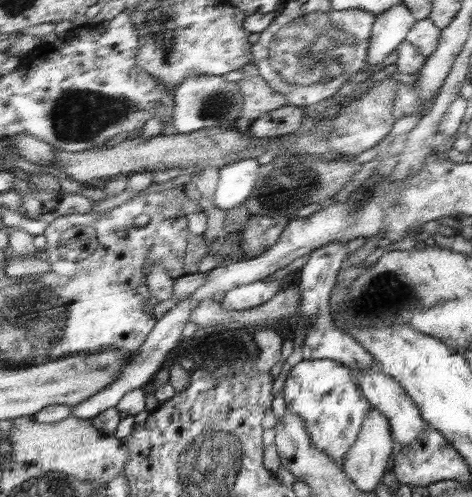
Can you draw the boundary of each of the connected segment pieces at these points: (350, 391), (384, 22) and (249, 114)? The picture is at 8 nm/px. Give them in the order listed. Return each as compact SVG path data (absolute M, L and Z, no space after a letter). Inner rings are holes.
M302 359L291 368L282 388L288 411L306 420L311 443L343 467L347 452L362 433L364 419L372 407L347 365L332 359Z
M403 4L376 15L375 28L371 35L370 58L372 65L378 65L388 58L402 44L417 20Z
M253 61L248 62L242 69L248 77L239 80L243 91L243 114L244 118L254 122L261 118L266 112L272 112L284 105L288 105L287 97L267 83L259 76L259 70Z

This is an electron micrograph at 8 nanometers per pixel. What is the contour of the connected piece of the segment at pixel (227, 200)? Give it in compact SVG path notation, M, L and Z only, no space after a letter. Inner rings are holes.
M257 159L233 162L219 171L219 183L213 196L216 207L228 210L244 204L256 188L260 164Z

